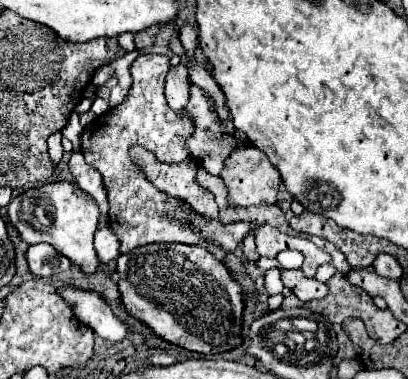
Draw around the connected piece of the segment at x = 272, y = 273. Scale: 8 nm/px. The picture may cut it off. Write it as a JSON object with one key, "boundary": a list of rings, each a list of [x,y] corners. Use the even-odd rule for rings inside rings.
{"boundary":[[[272,267],[266,277],[264,277],[264,287],[268,291],[268,295],[274,295],[274,293],[282,293],[284,289],[284,283],[282,283],[282,277],[280,277],[280,271],[276,267]]]}

